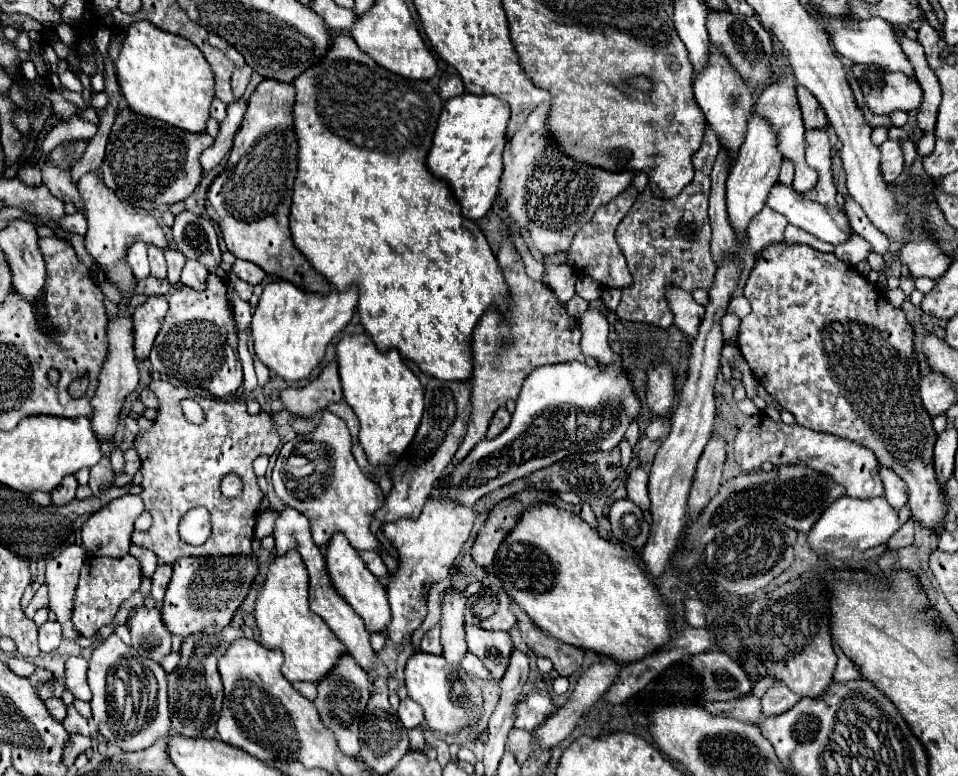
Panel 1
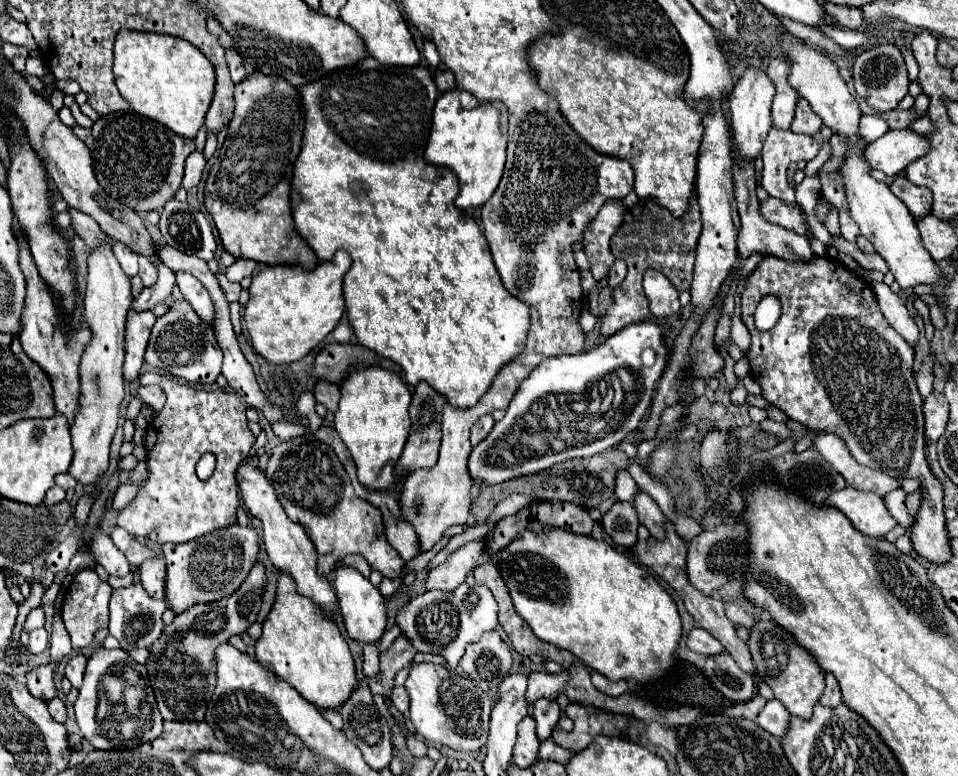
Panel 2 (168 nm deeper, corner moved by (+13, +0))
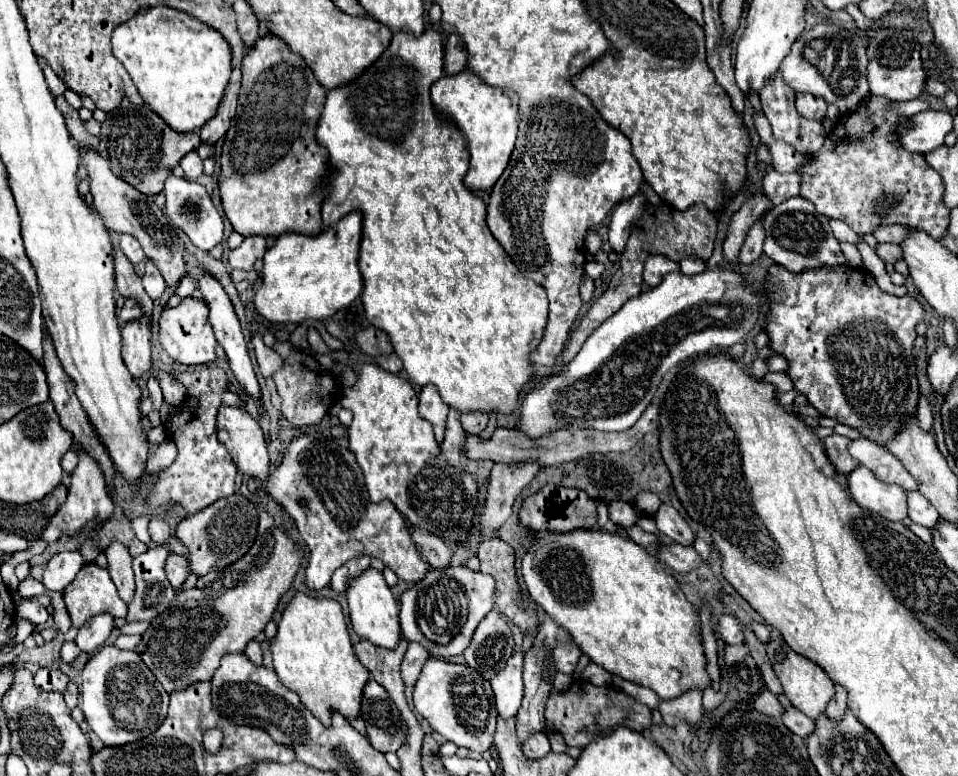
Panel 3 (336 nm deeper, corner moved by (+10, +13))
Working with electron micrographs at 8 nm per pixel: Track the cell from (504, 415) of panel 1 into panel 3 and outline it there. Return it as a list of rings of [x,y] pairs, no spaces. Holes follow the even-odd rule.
[[[472,411],[472,413],[462,413],[462,425],[470,435],[478,435],[484,431],[488,423],[488,415],[482,411]]]

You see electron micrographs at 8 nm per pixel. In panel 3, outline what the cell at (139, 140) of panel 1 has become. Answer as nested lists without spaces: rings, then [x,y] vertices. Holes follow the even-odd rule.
[[[124,99],[124,103],[120,103],[116,111],[110,111],[102,121],[98,153],[100,157],[110,161],[114,175],[118,175],[144,195],[158,195],[164,189],[164,181],[168,179],[172,169],[186,153],[198,149],[198,145],[200,135],[196,131],[178,133],[148,105],[134,107],[128,99]]]

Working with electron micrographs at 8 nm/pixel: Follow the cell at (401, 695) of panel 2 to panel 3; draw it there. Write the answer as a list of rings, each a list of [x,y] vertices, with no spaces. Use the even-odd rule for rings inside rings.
[[[410,643],[408,645],[408,651],[402,659],[402,665],[400,665],[400,675],[402,675],[402,681],[406,685],[414,685],[418,675],[420,675],[420,669],[424,665],[424,661],[428,659],[428,651],[424,651],[418,643]]]

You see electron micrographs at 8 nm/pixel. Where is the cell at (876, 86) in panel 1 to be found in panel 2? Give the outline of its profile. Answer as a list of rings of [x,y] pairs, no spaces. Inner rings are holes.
[[[881,44],[881,46],[873,46],[869,50],[865,50],[861,56],[857,56],[855,64],[853,64],[853,78],[855,78],[855,88],[857,94],[861,98],[867,100],[867,104],[871,108],[875,108],[877,112],[887,112],[887,110],[895,110],[897,104],[905,98],[907,94],[907,86],[909,86],[909,78],[907,78],[907,68],[901,56],[901,50],[893,44]]]

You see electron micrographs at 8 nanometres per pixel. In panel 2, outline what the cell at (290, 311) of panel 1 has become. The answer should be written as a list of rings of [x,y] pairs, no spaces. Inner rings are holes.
[[[339,250],[331,260],[319,262],[313,270],[305,270],[301,266],[277,264],[267,266],[257,276],[253,276],[253,284],[249,288],[249,302],[245,306],[245,322],[253,348],[271,364],[289,364],[309,354],[337,326],[337,322],[345,312],[343,276],[351,268],[351,262],[353,262],[351,256],[345,250]]]

